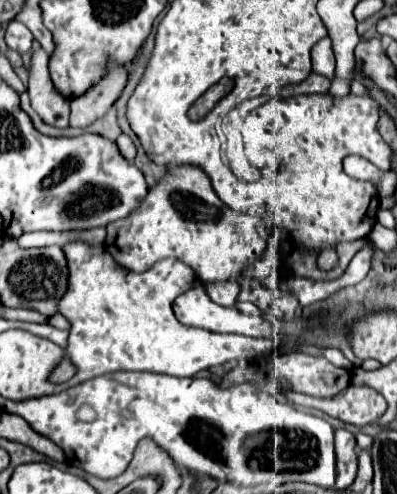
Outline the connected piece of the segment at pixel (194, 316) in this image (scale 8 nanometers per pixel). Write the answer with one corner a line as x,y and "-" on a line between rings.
205,285
193,287
187,293
179,295
173,303
173,311
183,325
209,329
215,333
239,333
249,337
259,335
257,325
263,319
263,317
243,315
235,307
221,307
213,303
207,297

